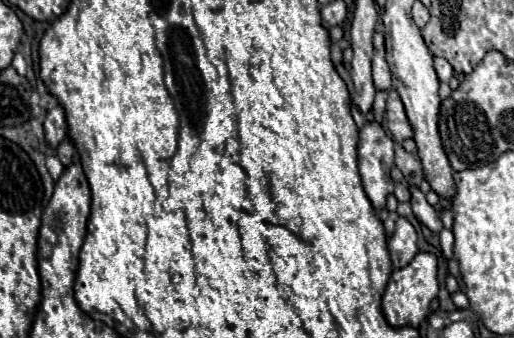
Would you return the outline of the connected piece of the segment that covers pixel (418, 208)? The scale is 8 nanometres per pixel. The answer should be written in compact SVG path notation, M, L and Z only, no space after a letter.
M411 188L411 206L413 206L413 212L415 216L435 234L439 234L443 230L443 224L441 224L441 218L439 214L433 210L433 206L425 200L425 194L419 190L419 188Z

